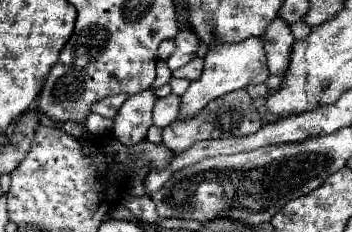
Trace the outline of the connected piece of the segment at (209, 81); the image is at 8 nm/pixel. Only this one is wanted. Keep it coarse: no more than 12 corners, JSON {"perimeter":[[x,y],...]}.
{"perimeter":[[214,36],[204,72],[182,94],[178,118],[270,76],[264,38]]}

